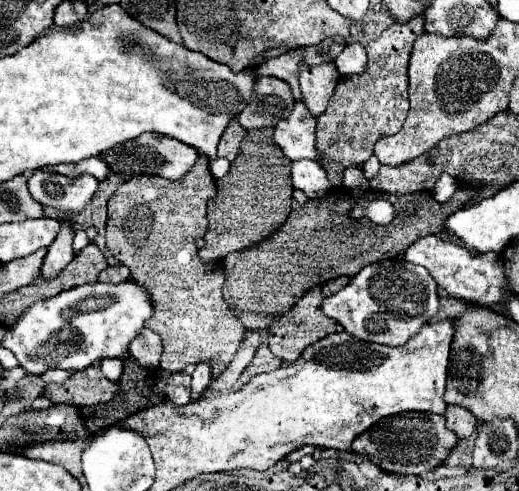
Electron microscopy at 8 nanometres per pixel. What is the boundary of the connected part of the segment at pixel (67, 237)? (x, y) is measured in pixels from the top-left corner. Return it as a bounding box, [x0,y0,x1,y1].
[41,216,75,280]

